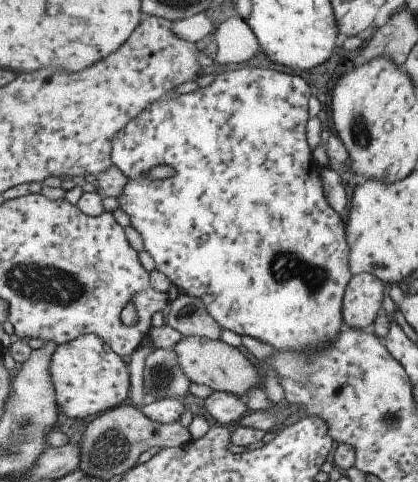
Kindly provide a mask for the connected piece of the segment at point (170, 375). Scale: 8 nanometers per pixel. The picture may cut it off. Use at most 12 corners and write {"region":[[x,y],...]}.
{"region":[[154,348],[142,369],[145,402],[186,395],[191,381],[172,348]]}

